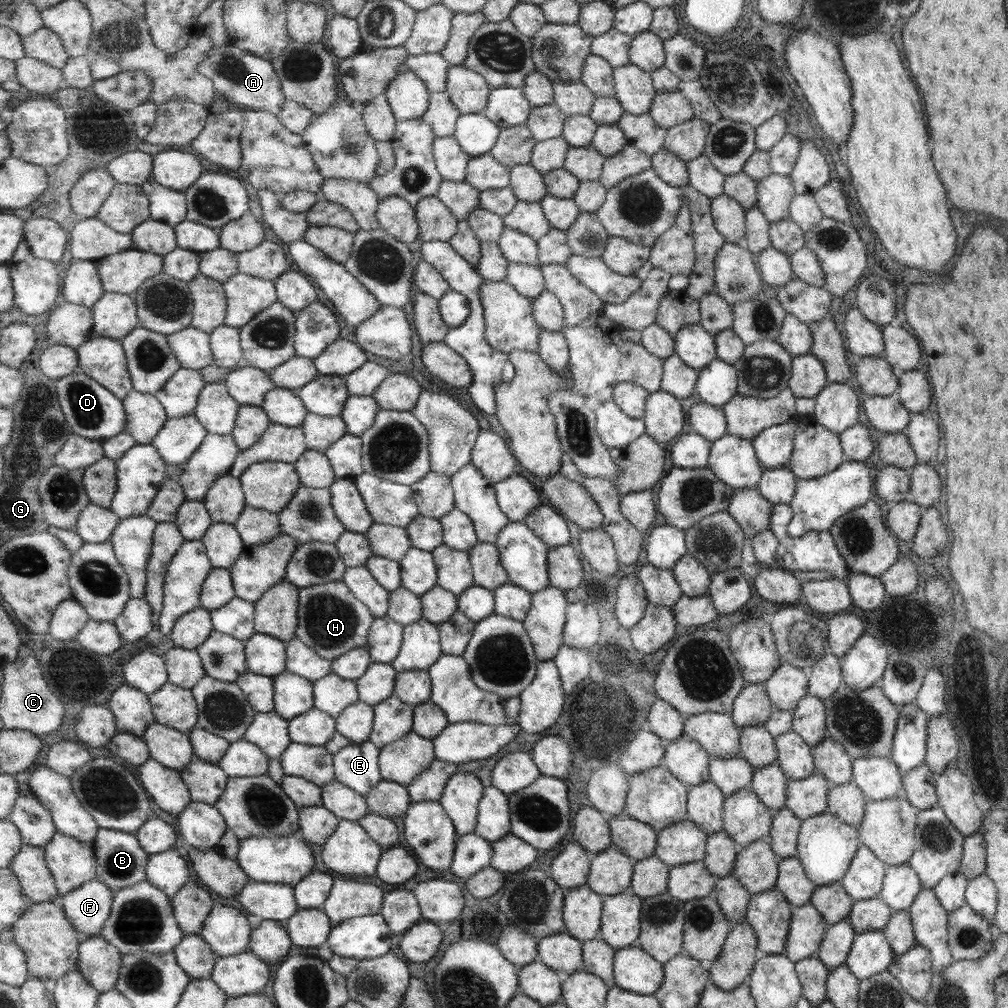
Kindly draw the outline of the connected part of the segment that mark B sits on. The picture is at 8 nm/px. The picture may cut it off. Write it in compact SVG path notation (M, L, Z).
M100 828L93 843L98 858L96 878L107 884L109 888L117 892L148 880L146 866L148 865L150 854L141 846L140 840L135 833Z

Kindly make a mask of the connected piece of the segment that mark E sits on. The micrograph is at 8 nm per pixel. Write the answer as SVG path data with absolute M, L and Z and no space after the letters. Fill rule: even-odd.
M370 740L354 744L334 755L336 780L368 795L383 780L380 771L380 747Z

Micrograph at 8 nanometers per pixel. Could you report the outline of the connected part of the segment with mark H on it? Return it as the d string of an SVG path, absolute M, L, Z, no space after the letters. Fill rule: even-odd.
M345 581L300 588L300 624L296 636L327 660L333 661L353 649L367 646L375 620L372 610L353 594Z

